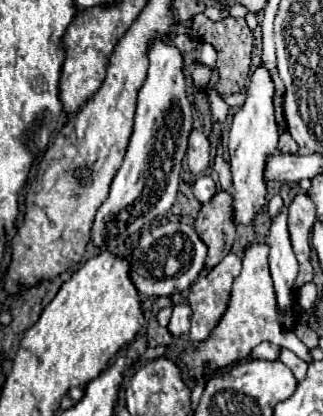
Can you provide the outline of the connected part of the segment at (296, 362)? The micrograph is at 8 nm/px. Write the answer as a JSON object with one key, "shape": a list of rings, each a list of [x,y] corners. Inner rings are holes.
{"shape":[[[279,347],[279,359],[293,371],[295,379],[301,381],[305,377],[305,371],[307,371],[307,363],[303,359],[299,359],[293,351],[285,349],[285,347]]]}

